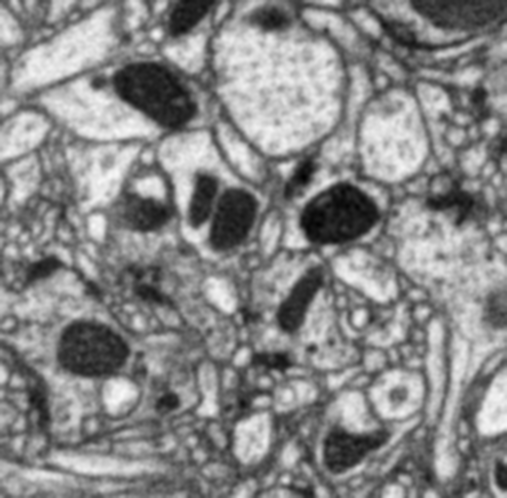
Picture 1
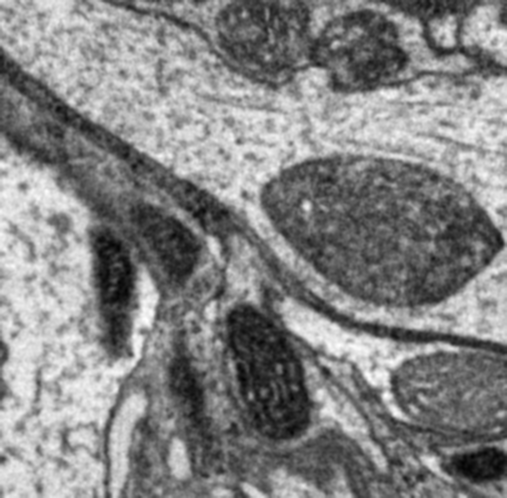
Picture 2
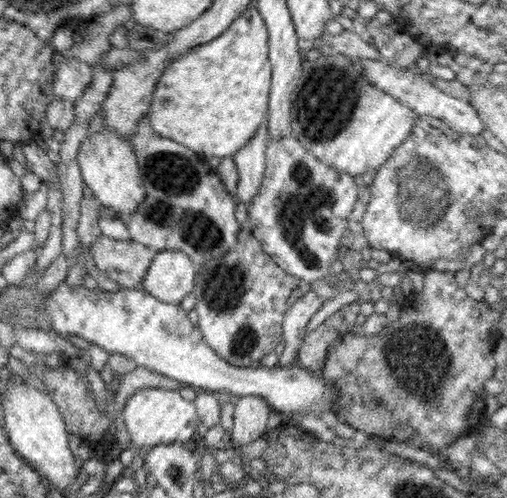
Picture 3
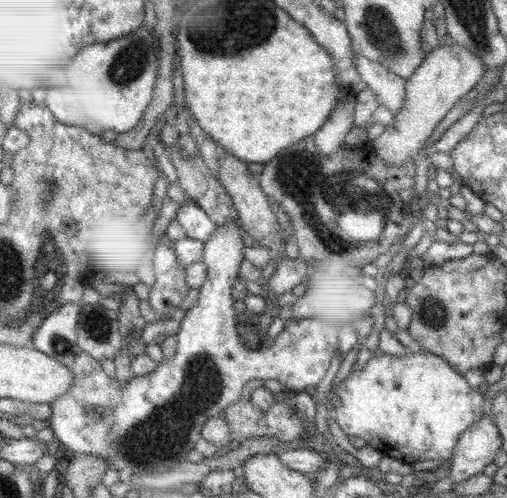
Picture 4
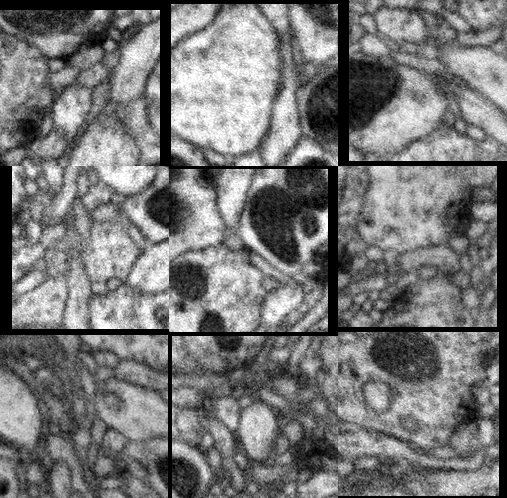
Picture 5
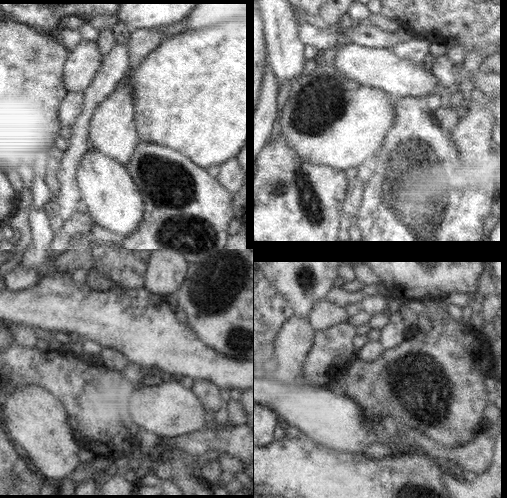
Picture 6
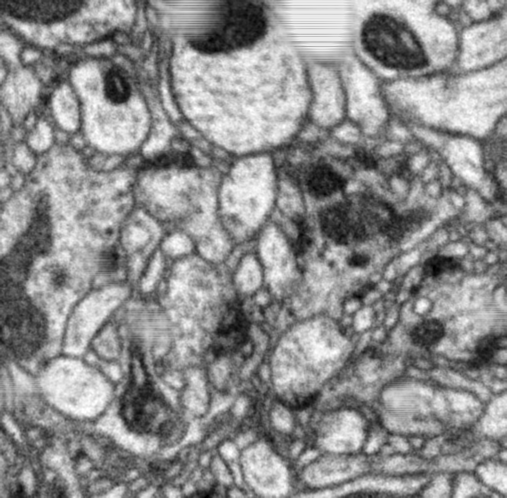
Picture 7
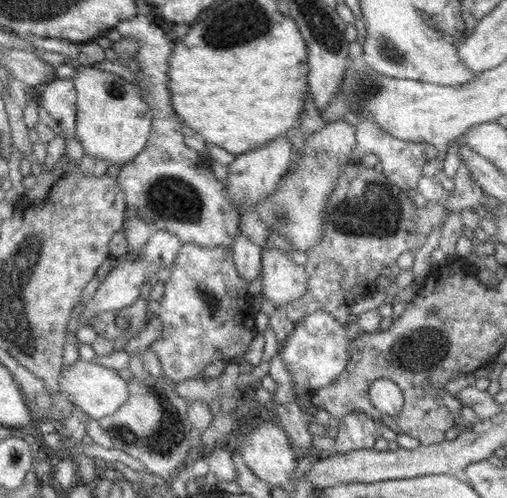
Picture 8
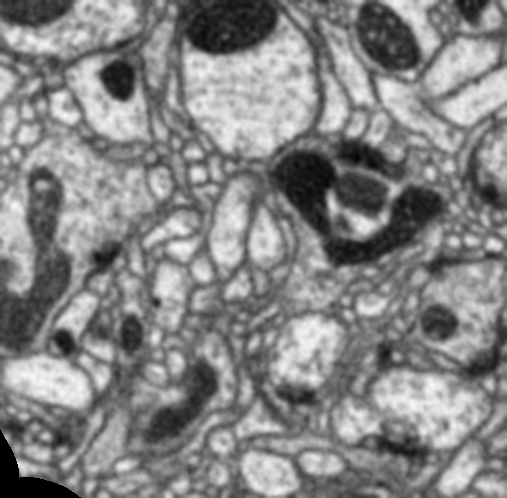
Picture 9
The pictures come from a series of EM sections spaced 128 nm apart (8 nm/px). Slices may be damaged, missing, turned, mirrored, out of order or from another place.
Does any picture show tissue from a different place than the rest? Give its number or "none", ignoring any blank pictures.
2

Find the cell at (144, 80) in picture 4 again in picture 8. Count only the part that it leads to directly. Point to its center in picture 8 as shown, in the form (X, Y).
(112, 123)

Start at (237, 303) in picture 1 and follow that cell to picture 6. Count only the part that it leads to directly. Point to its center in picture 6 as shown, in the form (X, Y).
(295, 338)

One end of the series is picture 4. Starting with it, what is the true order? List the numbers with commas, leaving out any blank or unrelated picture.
4, 9, 7, 8, 1, 5, 3, 6

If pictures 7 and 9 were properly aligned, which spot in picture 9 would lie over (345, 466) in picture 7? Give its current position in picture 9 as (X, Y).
(351, 460)

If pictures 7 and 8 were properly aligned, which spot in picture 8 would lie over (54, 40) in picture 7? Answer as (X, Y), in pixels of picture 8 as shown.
(39, 37)

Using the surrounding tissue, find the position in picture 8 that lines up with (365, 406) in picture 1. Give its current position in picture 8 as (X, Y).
(145, 406)

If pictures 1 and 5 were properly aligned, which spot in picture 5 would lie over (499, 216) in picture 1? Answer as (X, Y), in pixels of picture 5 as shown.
(21, 218)

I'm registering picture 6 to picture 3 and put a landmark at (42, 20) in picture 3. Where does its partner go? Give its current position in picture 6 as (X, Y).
(54, 28)

